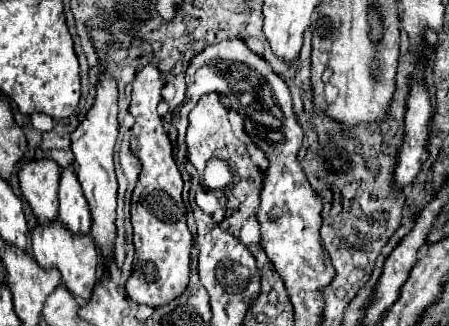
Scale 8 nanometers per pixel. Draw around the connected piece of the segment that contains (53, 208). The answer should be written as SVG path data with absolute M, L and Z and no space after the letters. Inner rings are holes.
M51 158L31 160L19 170L21 192L41 224L55 222L59 216L59 180L61 168Z

